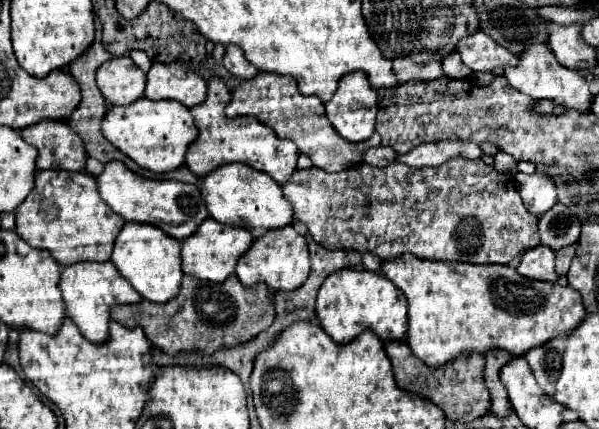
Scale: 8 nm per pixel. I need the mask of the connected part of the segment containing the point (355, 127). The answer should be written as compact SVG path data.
M353 71L351 75L345 75L345 79L339 81L339 89L333 95L333 99L329 103L325 103L327 109L327 117L331 121L331 125L335 127L335 131L353 143L359 141L367 141L373 131L375 131L375 117L377 117L377 107L379 107L379 95L377 91L369 85L367 75L363 75L361 71Z

